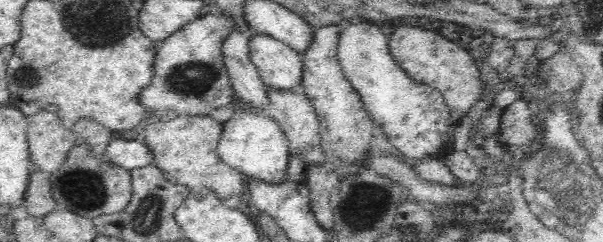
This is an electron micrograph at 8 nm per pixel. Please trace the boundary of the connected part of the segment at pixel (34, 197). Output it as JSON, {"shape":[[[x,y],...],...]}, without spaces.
{"shape":[[[32,169],[30,182],[25,194],[25,208],[30,216],[45,217],[57,206],[51,193],[51,175]]]}

